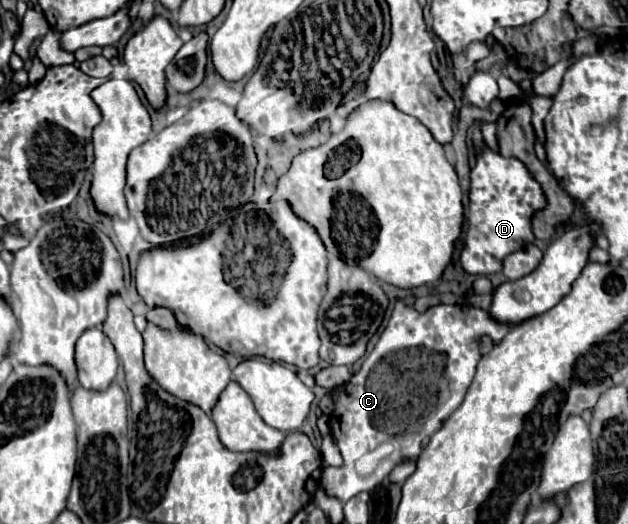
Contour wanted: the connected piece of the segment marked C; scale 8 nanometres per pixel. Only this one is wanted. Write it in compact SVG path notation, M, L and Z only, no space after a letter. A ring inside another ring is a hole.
M398 299L372 353L362 361L362 367L350 381L332 393L334 409L330 413L330 433L342 451L344 465L322 471L320 485L324 493L346 503L360 491L372 491L404 461L402 453L406 443L408 459L416 459L422 439L430 437L444 417L460 407L472 383L476 363L480 361L480 337L490 335L500 343L506 333L508 325L492 321L484 309L470 305L434 305L418 313ZM382 443L390 443L392 453L382 457L372 471L360 473L358 461Z

